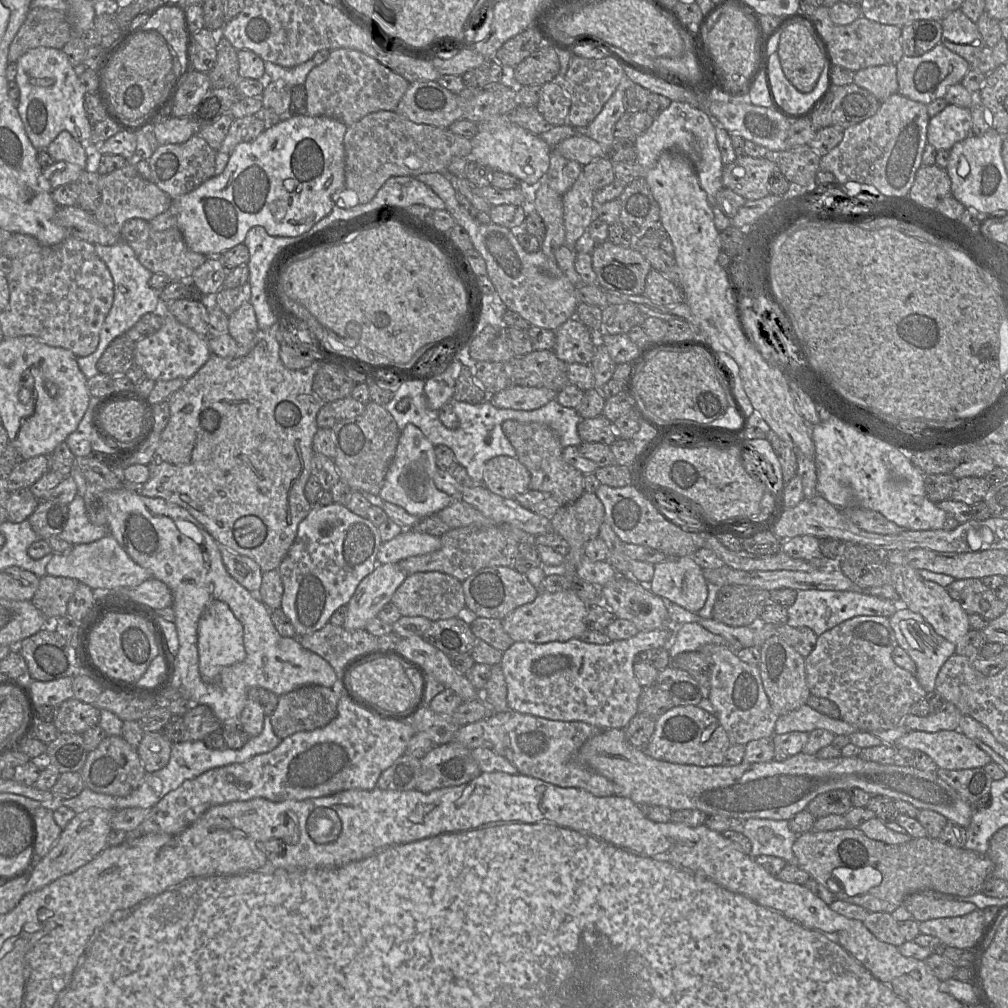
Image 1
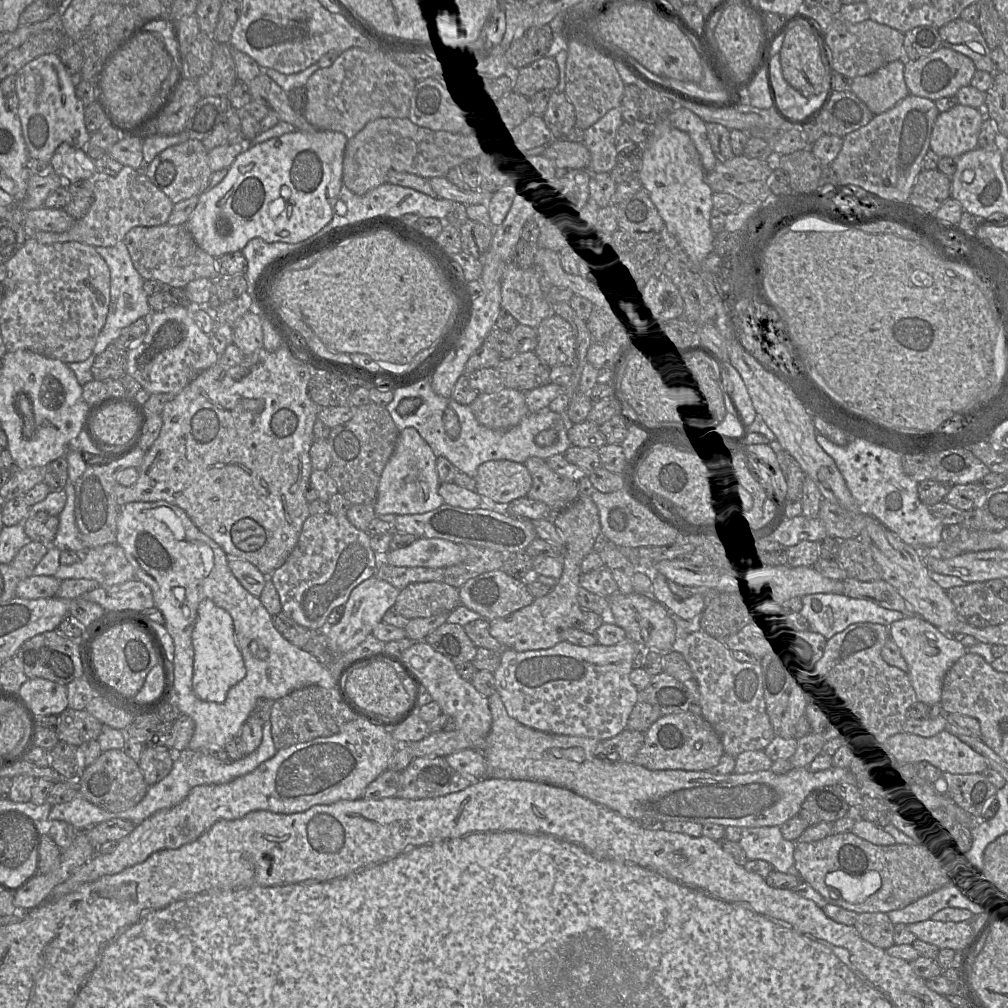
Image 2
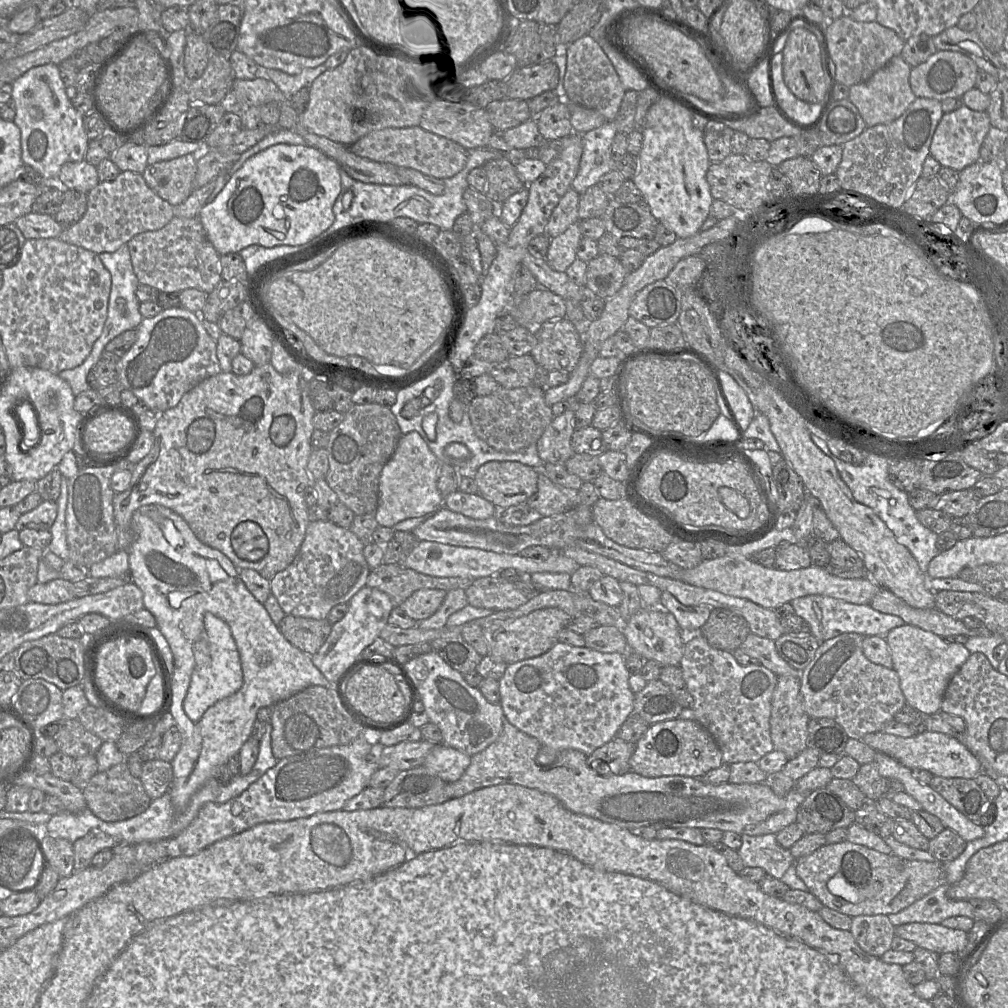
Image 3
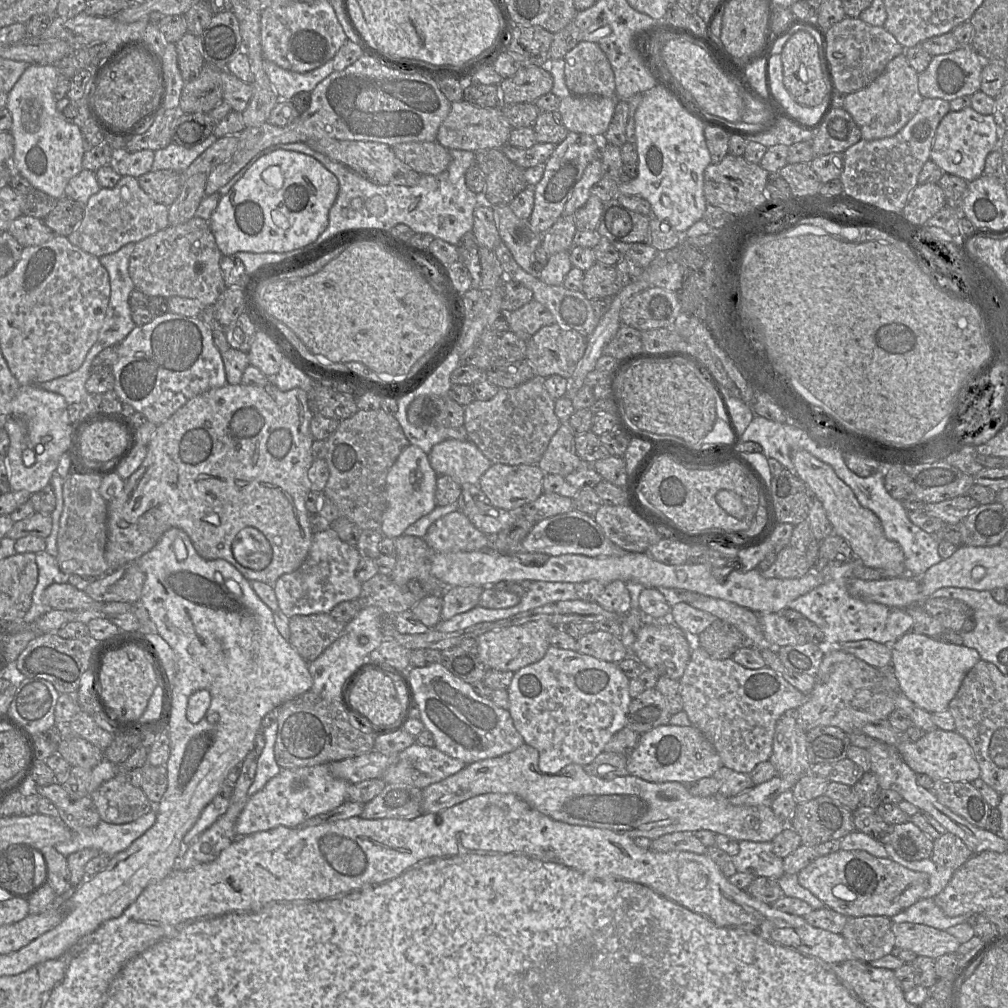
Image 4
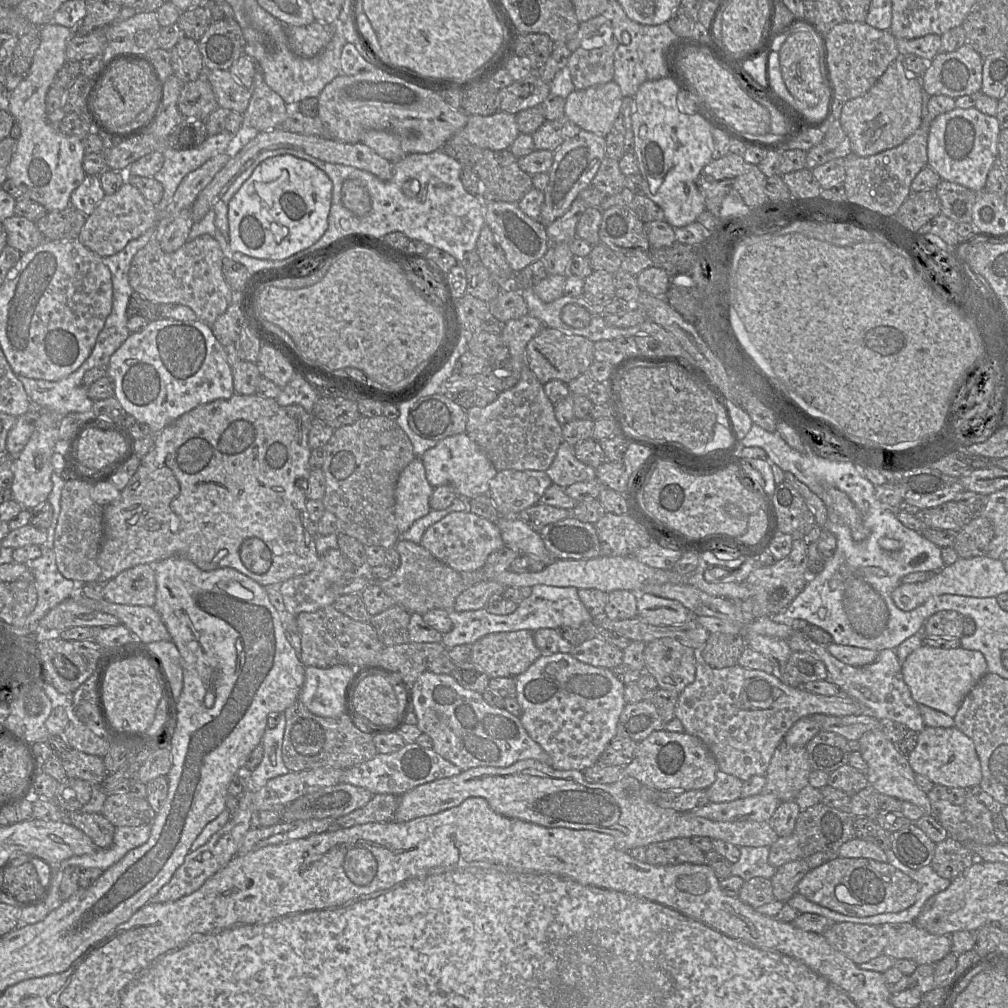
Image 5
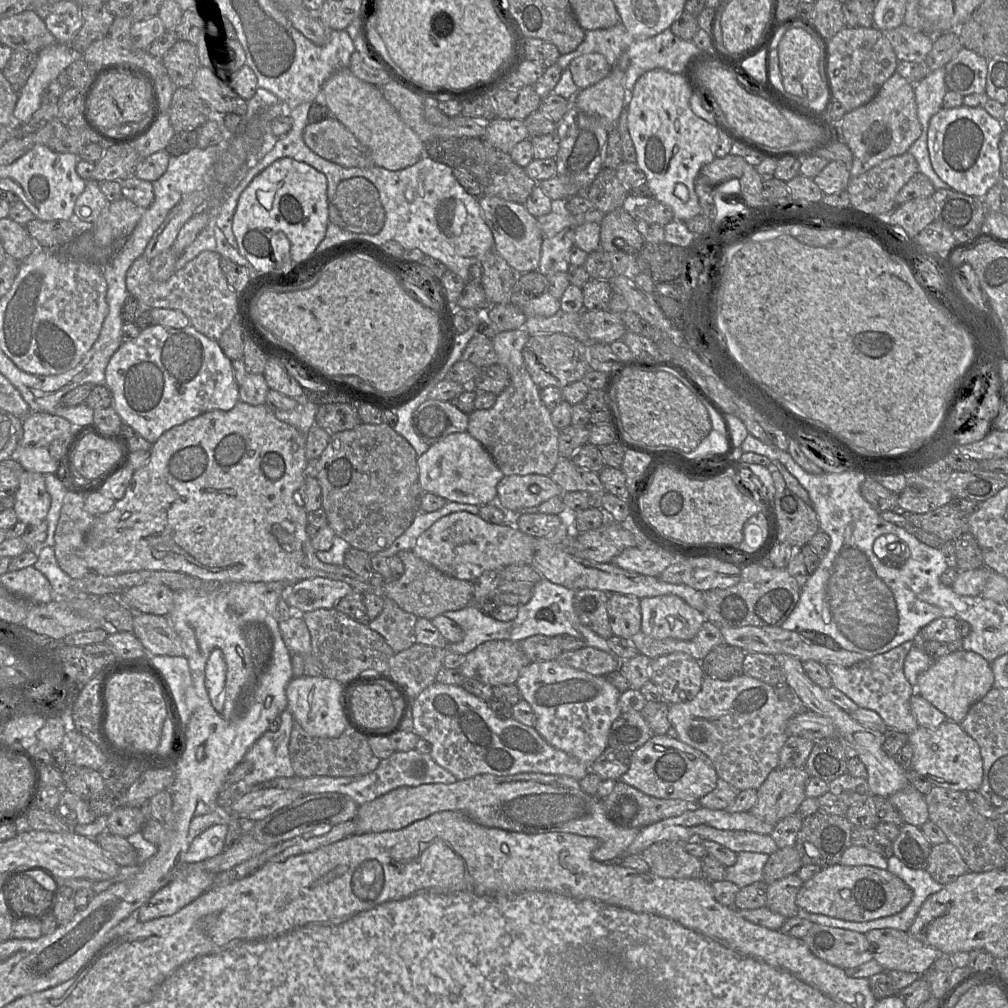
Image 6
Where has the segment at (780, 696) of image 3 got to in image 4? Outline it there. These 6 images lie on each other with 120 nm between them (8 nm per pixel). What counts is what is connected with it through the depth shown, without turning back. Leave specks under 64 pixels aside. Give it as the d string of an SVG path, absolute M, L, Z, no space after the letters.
M794 711L786 712L776 723L769 762L775 768L776 775L781 777L794 775L801 778L811 774L806 732L797 724Z

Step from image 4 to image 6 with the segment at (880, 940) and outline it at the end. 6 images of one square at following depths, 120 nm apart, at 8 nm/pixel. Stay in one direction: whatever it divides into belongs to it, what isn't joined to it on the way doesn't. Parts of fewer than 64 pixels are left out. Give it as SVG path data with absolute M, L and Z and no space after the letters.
M813 923L802 940L815 956L844 970L874 958L865 934L851 930Z

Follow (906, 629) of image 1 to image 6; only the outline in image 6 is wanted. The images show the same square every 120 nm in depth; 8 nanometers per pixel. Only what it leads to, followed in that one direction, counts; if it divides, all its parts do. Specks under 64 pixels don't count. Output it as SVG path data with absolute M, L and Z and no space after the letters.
M958 649L932 662L917 678L915 693L945 714L949 721L960 724L970 707L993 687L994 674L990 663L973 651Z

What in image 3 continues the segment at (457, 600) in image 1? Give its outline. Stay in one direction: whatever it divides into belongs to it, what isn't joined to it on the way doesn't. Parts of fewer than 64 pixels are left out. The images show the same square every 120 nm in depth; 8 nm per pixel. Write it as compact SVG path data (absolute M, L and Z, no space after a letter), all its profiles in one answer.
M420 589L398 607L418 622L432 616L441 606L446 594L447 591L441 589Z

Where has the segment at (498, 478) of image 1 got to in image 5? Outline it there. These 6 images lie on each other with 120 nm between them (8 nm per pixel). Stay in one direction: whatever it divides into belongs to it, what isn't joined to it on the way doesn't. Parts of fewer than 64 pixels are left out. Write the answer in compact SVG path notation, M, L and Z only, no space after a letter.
M500 470L489 482L488 495L501 517L518 516L524 509L537 504L551 484L551 479L544 471Z

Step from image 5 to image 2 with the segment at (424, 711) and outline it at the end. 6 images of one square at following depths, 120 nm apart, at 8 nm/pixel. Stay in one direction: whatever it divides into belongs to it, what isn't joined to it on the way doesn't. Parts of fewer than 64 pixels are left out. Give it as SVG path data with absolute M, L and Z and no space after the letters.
M424 640L416 641L401 655L409 669L419 678L421 684L437 702L442 714L453 717L456 730L462 732L473 744L474 750L484 747L484 742L491 730L492 715L488 698L481 695L470 681L463 679L456 671L453 662L436 652Z

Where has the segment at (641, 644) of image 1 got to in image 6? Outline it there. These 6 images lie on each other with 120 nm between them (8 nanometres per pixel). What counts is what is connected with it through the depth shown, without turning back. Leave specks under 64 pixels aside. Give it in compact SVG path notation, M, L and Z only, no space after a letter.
M556 660L529 662L516 681L523 700L530 704L536 715L535 730L552 747L561 750L591 767L593 762L608 747L608 736L612 723L621 714L619 690L604 676L594 676L587 672L563 666Z

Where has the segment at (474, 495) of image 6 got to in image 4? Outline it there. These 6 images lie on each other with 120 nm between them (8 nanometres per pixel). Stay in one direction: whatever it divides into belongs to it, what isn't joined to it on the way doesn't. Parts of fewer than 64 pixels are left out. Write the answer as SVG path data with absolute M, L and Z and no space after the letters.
M447 439L432 447L427 454L430 465L437 475L451 477L459 485L478 485L482 475L492 463L467 440Z

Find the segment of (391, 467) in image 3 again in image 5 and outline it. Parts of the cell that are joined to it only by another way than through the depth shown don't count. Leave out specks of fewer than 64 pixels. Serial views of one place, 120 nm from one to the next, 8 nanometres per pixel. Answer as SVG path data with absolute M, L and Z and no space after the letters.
M415 457L399 475L395 488L394 516L399 534L405 532L415 520L431 510L429 505L433 487L429 484L421 458Z

